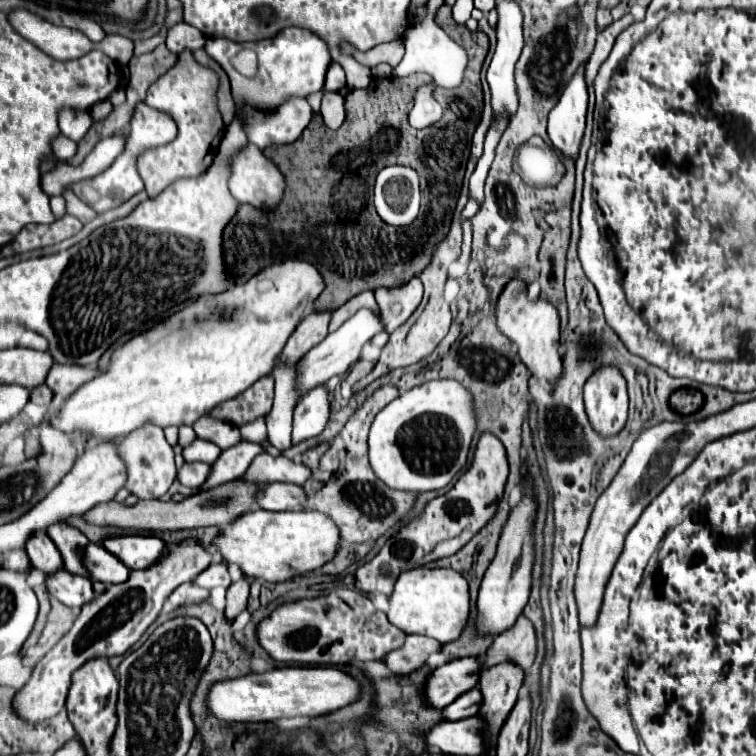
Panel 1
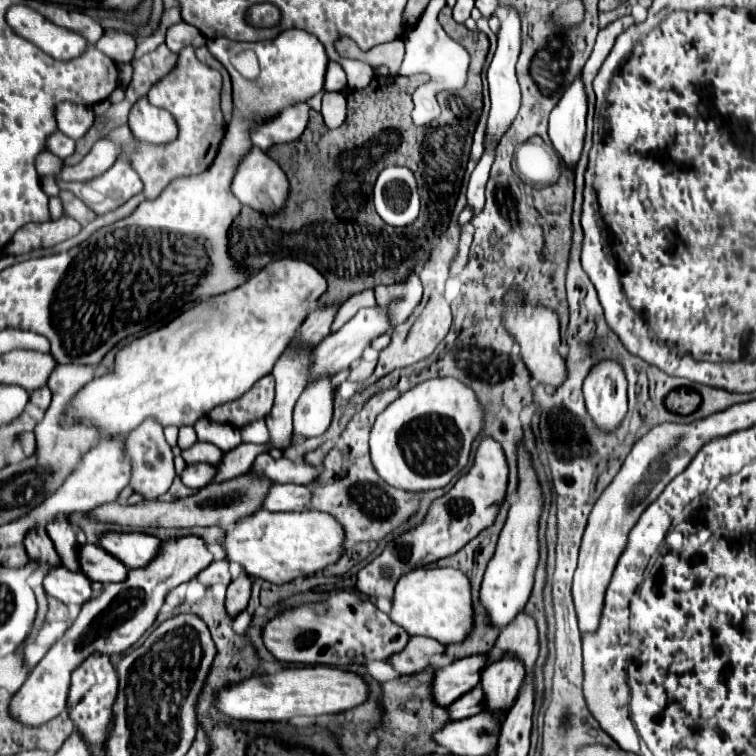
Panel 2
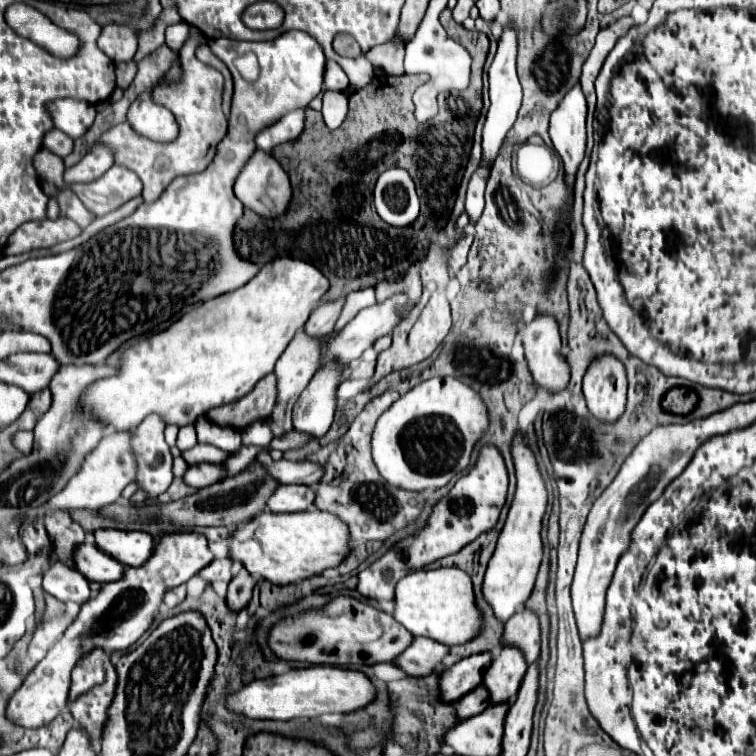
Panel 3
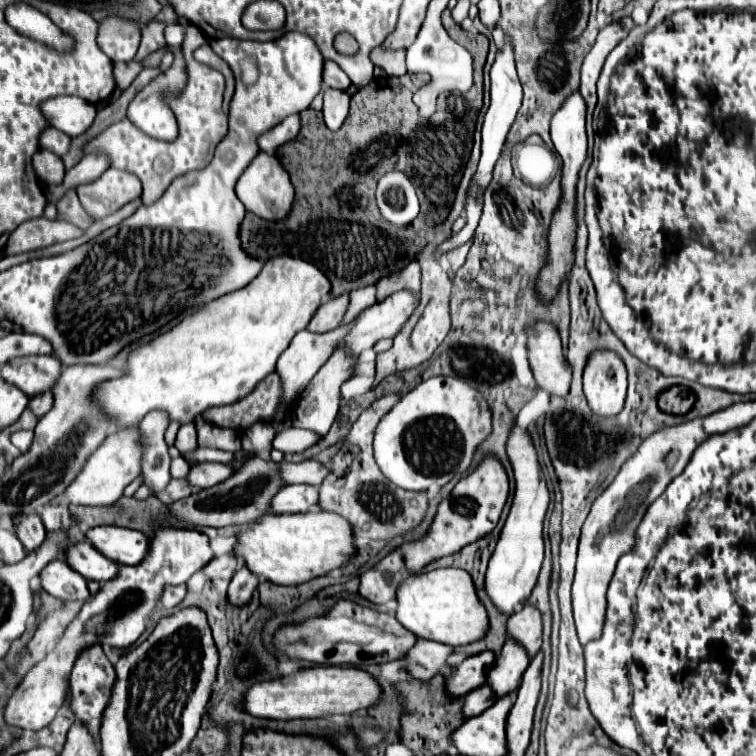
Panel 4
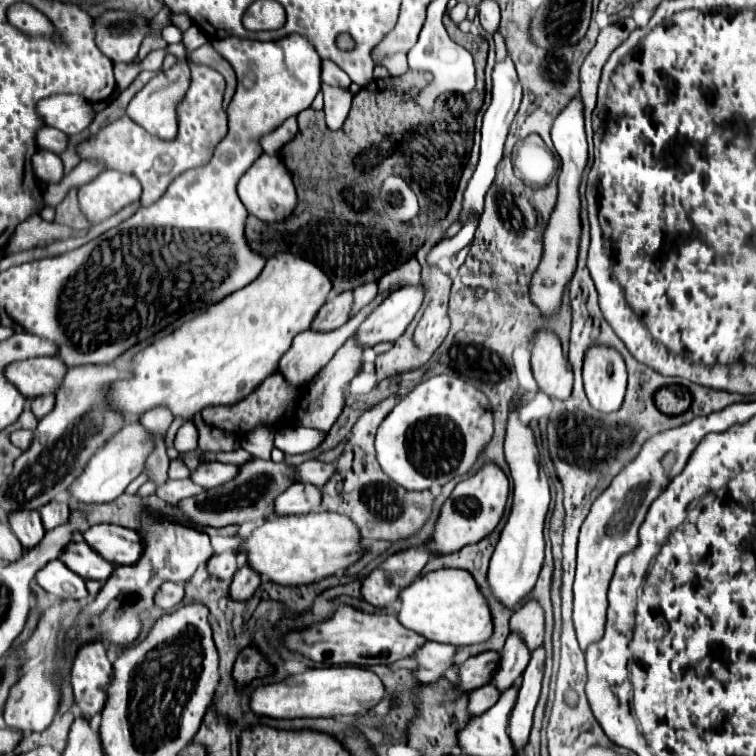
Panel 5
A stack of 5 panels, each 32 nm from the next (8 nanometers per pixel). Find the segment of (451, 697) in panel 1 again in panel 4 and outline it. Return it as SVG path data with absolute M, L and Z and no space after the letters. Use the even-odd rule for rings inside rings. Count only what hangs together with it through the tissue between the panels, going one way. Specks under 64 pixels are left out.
M482 652L466 658L462 664L452 668L452 674L446 678L444 690L448 696L466 696L474 688L482 686L488 674L488 668L494 664L494 652Z

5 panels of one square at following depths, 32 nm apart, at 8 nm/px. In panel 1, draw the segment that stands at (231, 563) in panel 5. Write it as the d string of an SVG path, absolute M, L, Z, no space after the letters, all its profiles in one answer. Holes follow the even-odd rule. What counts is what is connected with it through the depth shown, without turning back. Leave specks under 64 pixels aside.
M224 562L220 564L210 564L196 580L194 580L198 586L206 588L206 590L212 590L216 586L222 586L222 588L228 588L230 586L230 574L228 574L228 568Z

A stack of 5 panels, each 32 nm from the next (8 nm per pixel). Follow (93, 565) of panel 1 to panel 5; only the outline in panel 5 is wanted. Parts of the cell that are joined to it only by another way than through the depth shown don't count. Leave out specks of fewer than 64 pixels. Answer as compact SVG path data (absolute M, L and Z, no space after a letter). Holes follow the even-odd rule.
M70 542L68 548L64 548L60 560L76 574L80 574L84 580L100 580L106 582L116 566L108 560L104 560L94 548L90 548L86 542Z

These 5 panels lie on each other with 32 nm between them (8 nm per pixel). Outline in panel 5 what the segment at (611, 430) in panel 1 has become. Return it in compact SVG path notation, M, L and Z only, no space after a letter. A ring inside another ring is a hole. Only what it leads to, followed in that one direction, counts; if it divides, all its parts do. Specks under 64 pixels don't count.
M594 346L584 358L584 390L598 412L618 412L626 394L626 366L614 348Z

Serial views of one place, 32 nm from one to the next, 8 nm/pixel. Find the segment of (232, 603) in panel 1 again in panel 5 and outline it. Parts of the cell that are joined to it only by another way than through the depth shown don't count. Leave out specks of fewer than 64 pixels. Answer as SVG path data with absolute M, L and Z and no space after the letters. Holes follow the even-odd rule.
M246 564L240 570L236 570L236 576L232 578L230 598L236 602L246 602L252 598L258 586L260 586L260 576Z

